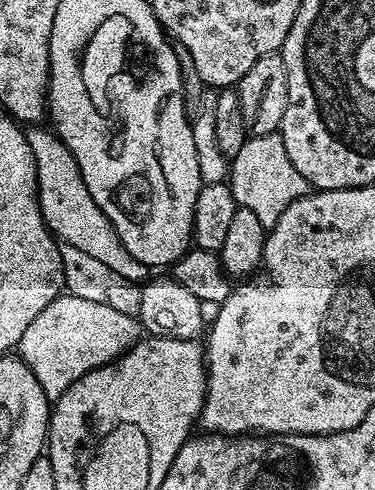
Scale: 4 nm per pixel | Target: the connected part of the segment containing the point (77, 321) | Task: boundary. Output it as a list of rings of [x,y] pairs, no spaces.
[[[70,295],[60,296],[21,335],[17,356],[37,377],[47,398],[56,399],[68,391],[87,372],[102,365],[109,365],[116,357],[129,350],[144,336],[138,316],[127,311],[113,311],[101,303],[89,303],[89,299],[77,299]]]

